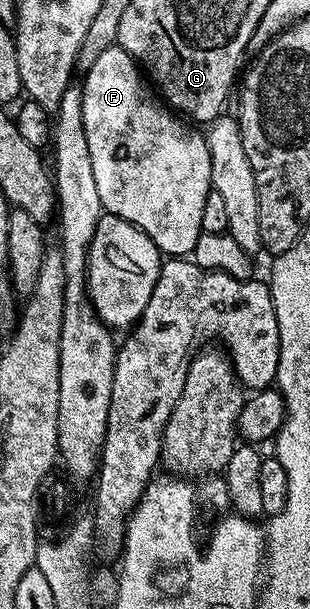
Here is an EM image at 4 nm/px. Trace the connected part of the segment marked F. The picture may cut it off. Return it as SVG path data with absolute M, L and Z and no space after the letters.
M119 46L107 48L98 54L94 66L83 73L82 87L82 123L86 126L94 182L98 186L98 198L102 198L105 213L122 218L142 230L165 257L187 257L200 237L202 206L206 206L206 194L212 191L210 150L205 133L189 126L168 107L150 87L140 65Z

